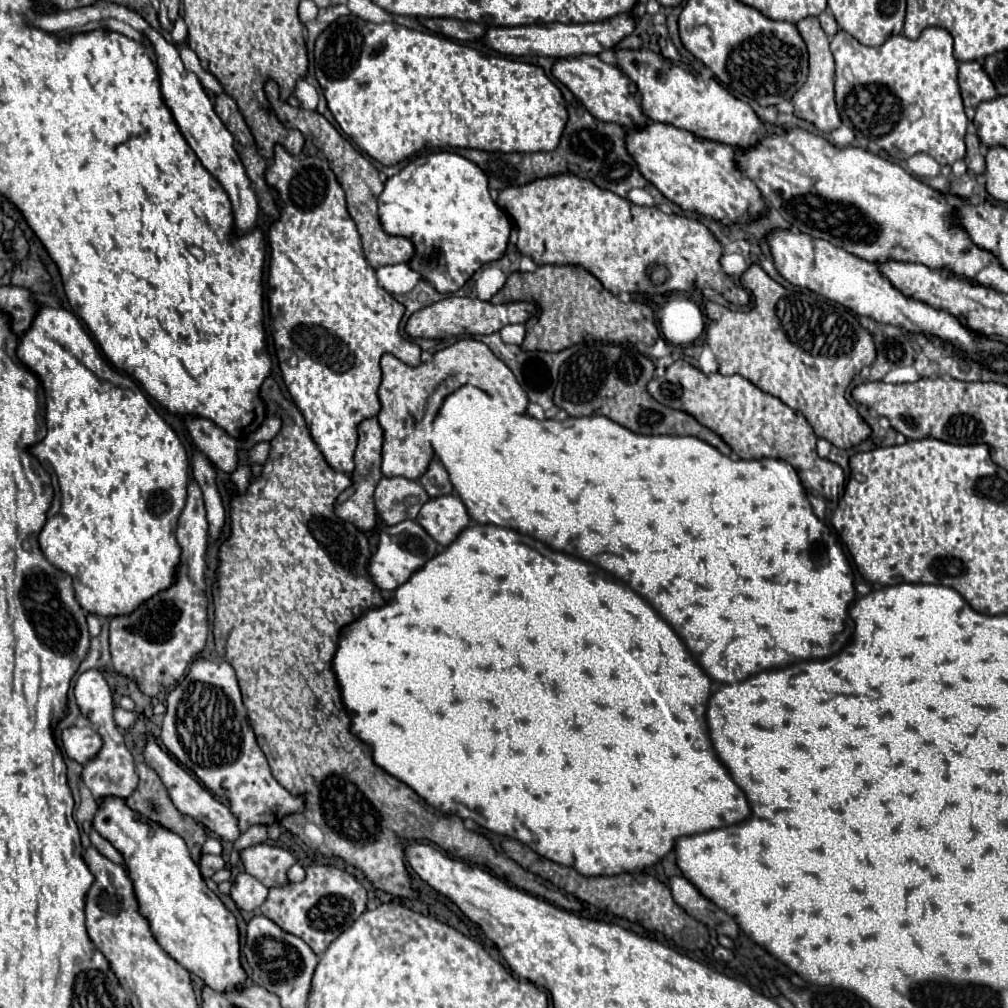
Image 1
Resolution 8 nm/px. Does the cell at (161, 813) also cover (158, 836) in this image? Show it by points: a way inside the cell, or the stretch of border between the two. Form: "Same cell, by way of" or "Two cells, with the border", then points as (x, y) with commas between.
Two cells, with the border (134, 811), (139, 813), (144, 819), (156, 822), (160, 827), (165, 827), (168, 831), (179, 835), (185, 842)

